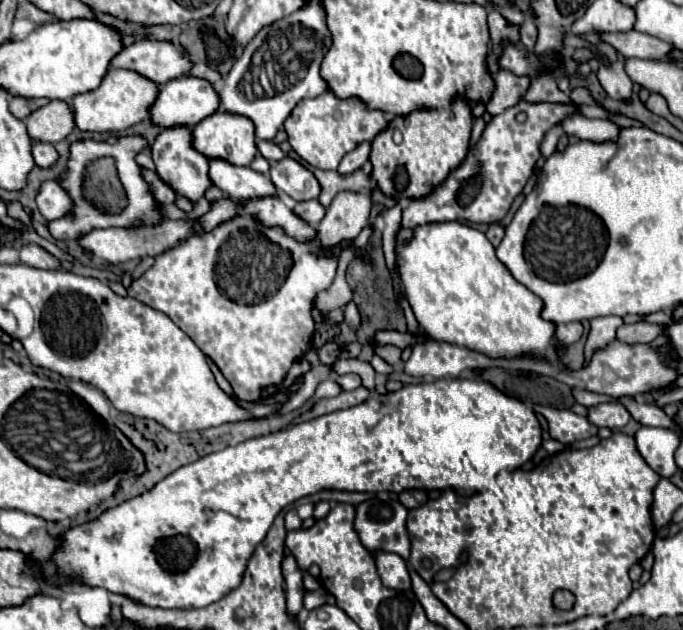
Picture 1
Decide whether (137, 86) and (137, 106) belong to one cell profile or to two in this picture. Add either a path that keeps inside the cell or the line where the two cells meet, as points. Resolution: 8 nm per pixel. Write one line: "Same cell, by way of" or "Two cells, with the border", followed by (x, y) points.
Same cell, by way of (139, 96)

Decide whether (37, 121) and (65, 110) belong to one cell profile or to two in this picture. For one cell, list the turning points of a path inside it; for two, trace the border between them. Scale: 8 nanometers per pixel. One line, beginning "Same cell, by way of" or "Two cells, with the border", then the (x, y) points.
Same cell, by way of (50, 111)

